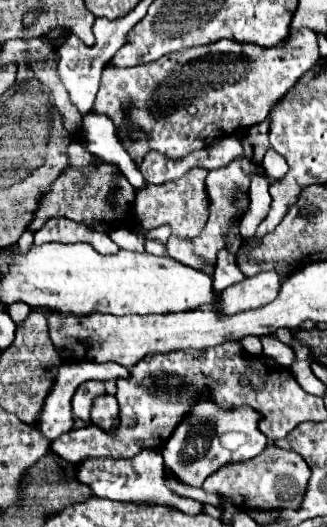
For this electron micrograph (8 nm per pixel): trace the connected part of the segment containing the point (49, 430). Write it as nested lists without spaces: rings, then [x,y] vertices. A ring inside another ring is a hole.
[[[70,360],[68,364],[62,364],[58,368],[58,376],[52,384],[52,390],[48,392],[46,400],[44,400],[44,406],[40,410],[40,418],[38,418],[38,424],[36,428],[40,430],[40,434],[48,440],[56,440],[58,436],[62,436],[64,432],[68,432],[74,424],[72,420],[72,414],[68,412],[68,406],[70,406],[70,400],[72,400],[72,394],[76,392],[76,388],[82,384],[82,382],[88,382],[88,380],[118,380],[118,378],[130,378],[130,372],[126,368],[122,368],[120,364],[116,362],[104,362],[104,364],[92,364],[92,362],[82,362],[82,360]]]

